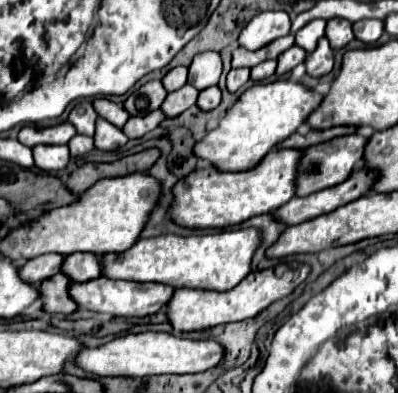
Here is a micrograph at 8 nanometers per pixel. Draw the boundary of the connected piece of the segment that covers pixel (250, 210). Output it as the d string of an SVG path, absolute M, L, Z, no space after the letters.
M271 150L271 154L267 154L267 158L259 162L259 166L245 172L219 172L211 164L199 162L189 176L181 178L173 186L173 204L169 206L167 214L177 226L183 228L227 228L233 224L241 224L251 216L269 214L295 196L295 168L299 158L299 150Z

